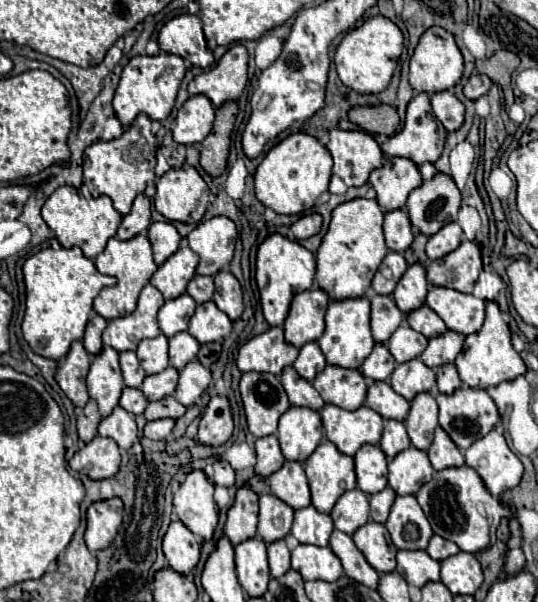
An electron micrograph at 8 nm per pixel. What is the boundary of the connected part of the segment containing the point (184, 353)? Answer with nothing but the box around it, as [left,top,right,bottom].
[168,332,200,370]

